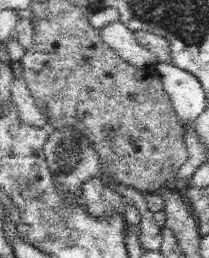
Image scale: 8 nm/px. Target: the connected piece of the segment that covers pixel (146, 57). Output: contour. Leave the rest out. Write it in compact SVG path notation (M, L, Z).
M120 21L108 23L102 28L102 40L128 64L138 68L156 64L152 52L140 46L140 43L136 42L136 33L126 28Z

